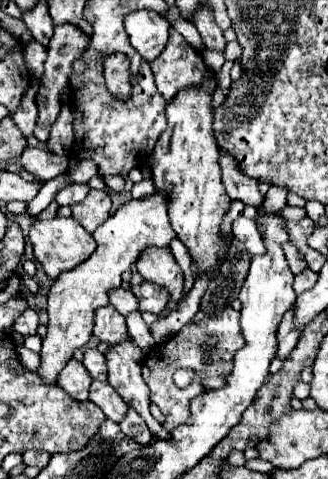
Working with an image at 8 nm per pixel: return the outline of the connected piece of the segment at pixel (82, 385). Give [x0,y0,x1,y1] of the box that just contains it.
[57,360,93,400]

